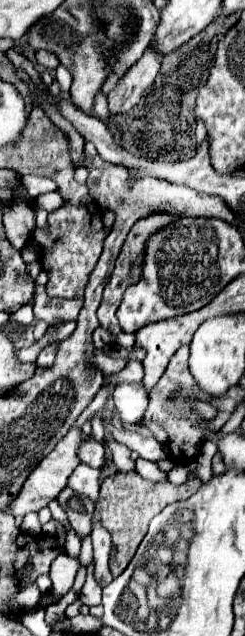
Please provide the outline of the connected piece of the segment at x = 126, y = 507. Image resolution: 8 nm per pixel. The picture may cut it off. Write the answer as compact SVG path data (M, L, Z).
M135 471L117 473L117 475L105 479L105 483L101 485L95 515L99 517L101 525L111 533L115 555L109 559L109 569L111 569L113 577L119 577L125 571L125 567L129 565L129 561L133 559L137 545L143 541L143 537L147 533L149 521L157 513L161 513L169 503L187 499L189 495L193 495L199 489L199 485L201 485L199 479L189 479L183 485L173 485L169 481L151 483L151 481L143 481L143 477L139 477L139 473L135 473Z

